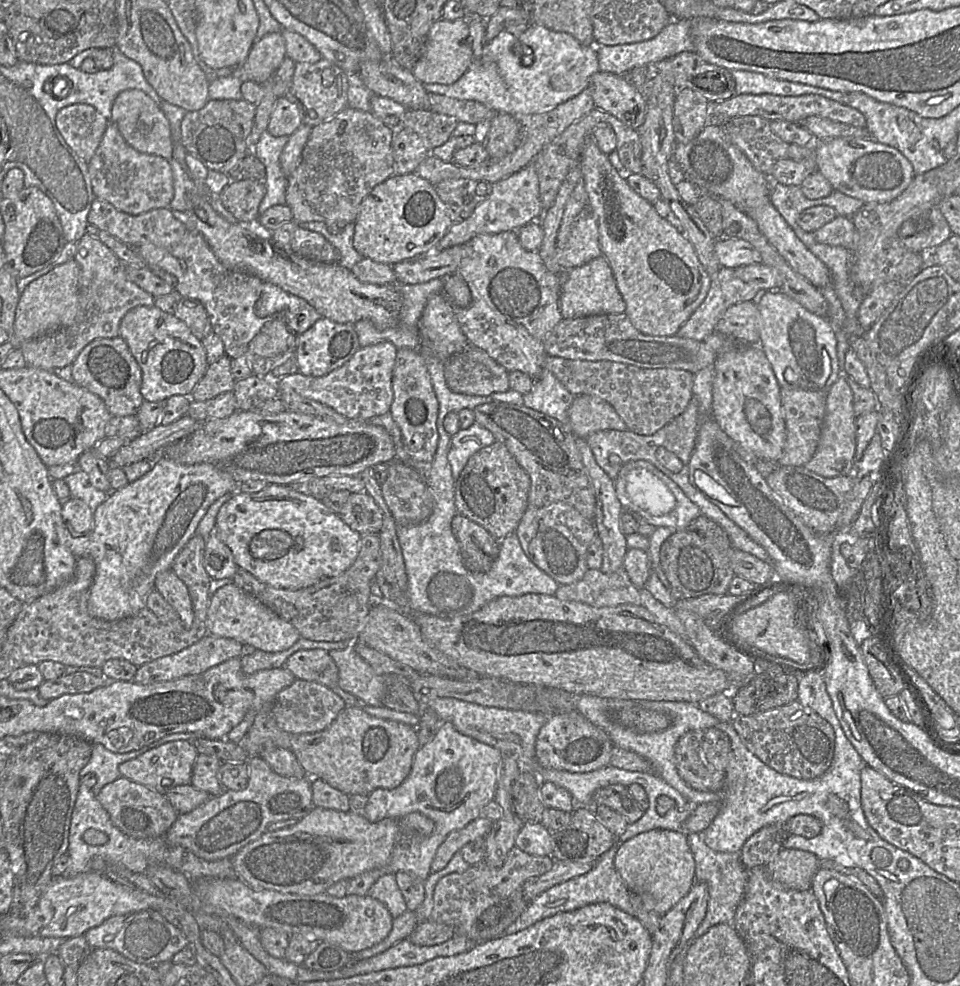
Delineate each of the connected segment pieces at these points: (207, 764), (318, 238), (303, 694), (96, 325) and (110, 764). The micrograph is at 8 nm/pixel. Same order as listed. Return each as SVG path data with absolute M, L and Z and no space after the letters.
M198 754L192 768L190 785L207 792L210 796L221 795L225 790L218 772L222 762L214 756Z
M299 226L292 237L289 249L306 259L322 263L338 263L339 252L319 233Z
M295 679L290 686L276 695L269 712L281 729L302 734L324 730L345 708L344 700L327 686L313 681Z
M88 233L77 242L74 259L80 267L79 307L76 319L69 326L15 346L19 347L30 367L53 371L71 365L91 341L119 336L120 322L129 310L137 306L154 306L155 297L128 279L126 264L106 245Z
M194 733L169 734L139 750L127 753L113 753L101 744L92 744L91 758L81 769L79 775L81 778L87 774L93 774L96 777L96 784L92 787L92 792L97 796L105 785L113 782L121 776L118 769L121 763L136 758L144 752L167 742L176 740L187 740L192 742L198 738L204 737Z

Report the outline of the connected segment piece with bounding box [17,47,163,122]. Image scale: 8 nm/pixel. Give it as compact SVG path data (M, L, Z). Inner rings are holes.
M113 49L113 65L108 70L99 70L96 73L86 73L80 69L72 67L69 63L57 64L57 65L40 65L30 62L19 61L17 63L19 69L24 69L25 73L28 70L33 79L39 78L44 81L50 81L47 84L47 88L57 88L58 85L68 86L67 97L70 95L71 101L69 104L88 104L94 107L99 113L103 115L109 122L111 119L111 109L116 97L124 90L137 89L143 91L159 106L163 101L157 94L155 89L149 84L143 74L142 67L136 61L125 56L119 49ZM58 78L59 84L54 84L54 80Z

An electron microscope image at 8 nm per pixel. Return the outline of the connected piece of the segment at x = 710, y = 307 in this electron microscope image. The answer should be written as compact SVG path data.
M720 267L711 280L707 296L700 306L681 326L678 335L693 340L703 340L715 331L715 326L732 305L753 300L760 292L754 284L740 280L734 269Z

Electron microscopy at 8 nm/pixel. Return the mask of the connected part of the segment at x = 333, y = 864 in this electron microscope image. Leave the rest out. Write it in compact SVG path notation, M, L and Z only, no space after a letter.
M313 806L295 825L276 830L265 831L259 838L241 848L232 858L237 878L253 890L273 890L281 893L316 895L338 882L351 880L363 872L384 866L392 853L401 830L414 830L427 836L434 830L434 822L419 812L409 813L399 819L384 818L371 822L358 811L338 811Z

